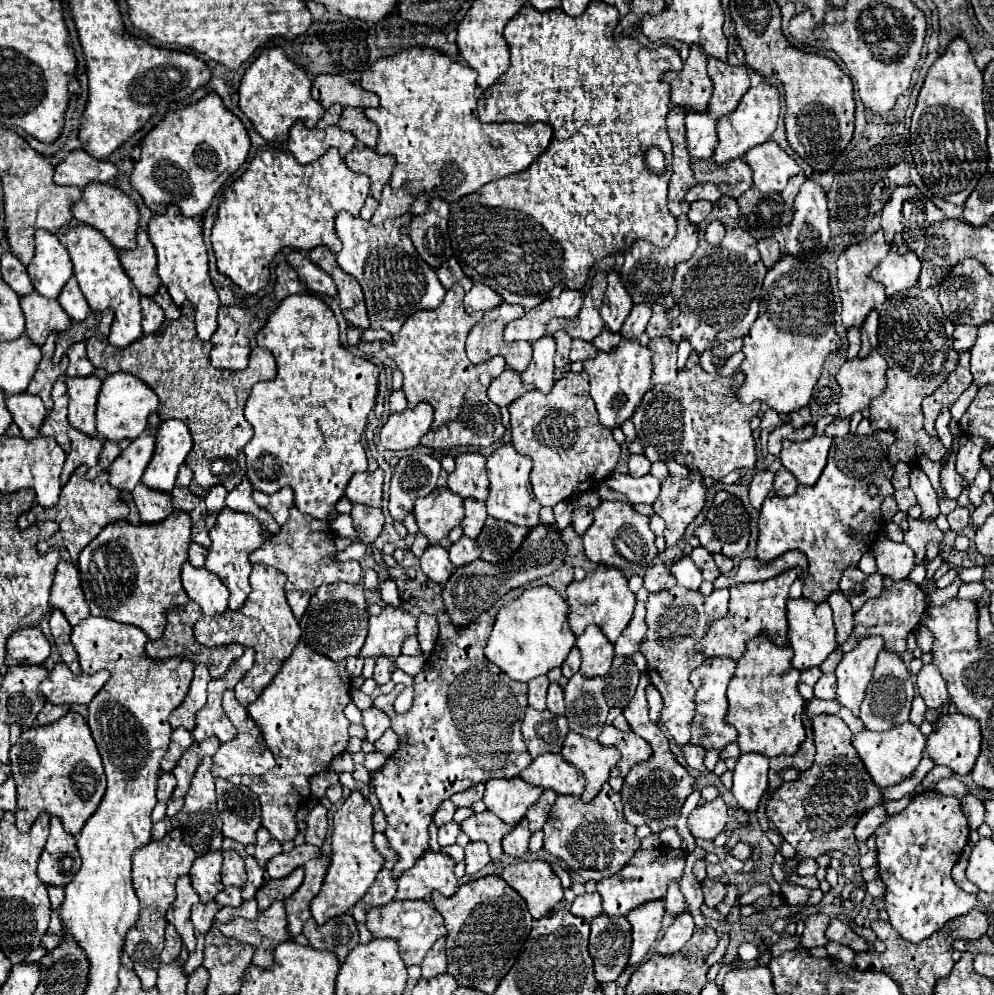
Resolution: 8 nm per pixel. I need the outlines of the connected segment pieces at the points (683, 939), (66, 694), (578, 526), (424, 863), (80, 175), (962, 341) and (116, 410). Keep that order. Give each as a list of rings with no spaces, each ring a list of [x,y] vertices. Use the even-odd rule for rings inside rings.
[[[689,913],[679,915],[677,919],[673,919],[671,927],[665,931],[663,939],[657,945],[657,953],[661,955],[673,955],[677,951],[681,951],[685,947],[685,943],[691,939],[695,931],[695,923],[693,917]]]
[[[57,663],[55,669],[49,671],[49,677],[39,685],[39,691],[53,705],[89,705],[99,689],[107,683],[107,679],[107,671],[99,671],[95,675],[75,675],[65,665]]]
[[[579,507],[579,509],[575,509],[571,523],[573,523],[575,533],[583,535],[589,529],[589,525],[593,523],[593,511],[591,511],[591,507]]]
[[[427,851],[415,863],[415,867],[397,881],[395,901],[423,899],[425,895],[431,895],[431,891],[439,891],[445,897],[455,895],[459,881],[453,873],[453,867],[455,861],[449,855]]]
[[[77,149],[67,155],[63,163],[55,167],[55,183],[57,185],[73,185],[83,189],[87,183],[113,183],[117,175],[117,167],[109,161],[95,159],[87,155],[83,149]]]
[[[959,325],[959,327],[955,327],[953,349],[957,353],[971,351],[971,347],[975,343],[975,337],[977,337],[977,327],[973,327],[973,325]]]
[[[131,373],[107,375],[97,399],[97,431],[107,441],[137,439],[147,429],[147,417],[157,409],[157,405],[159,401],[153,389],[143,385],[137,377],[131,377]]]

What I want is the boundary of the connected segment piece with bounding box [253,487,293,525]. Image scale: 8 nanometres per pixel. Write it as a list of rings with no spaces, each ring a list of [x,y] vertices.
[[[283,487],[279,493],[275,495],[265,495],[259,491],[253,491],[253,499],[257,501],[257,505],[265,507],[279,525],[285,525],[289,519],[289,509],[293,507],[293,489],[291,487]]]

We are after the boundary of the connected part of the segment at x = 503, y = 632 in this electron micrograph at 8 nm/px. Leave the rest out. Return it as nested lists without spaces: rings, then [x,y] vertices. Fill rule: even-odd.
[[[541,585],[523,591],[521,597],[497,613],[493,633],[485,647],[487,659],[515,681],[529,681],[561,667],[569,651],[575,647],[575,635],[567,623],[567,613],[569,605],[555,589]]]

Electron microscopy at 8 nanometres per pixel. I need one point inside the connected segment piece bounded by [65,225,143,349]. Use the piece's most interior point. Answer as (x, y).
(104, 283)

